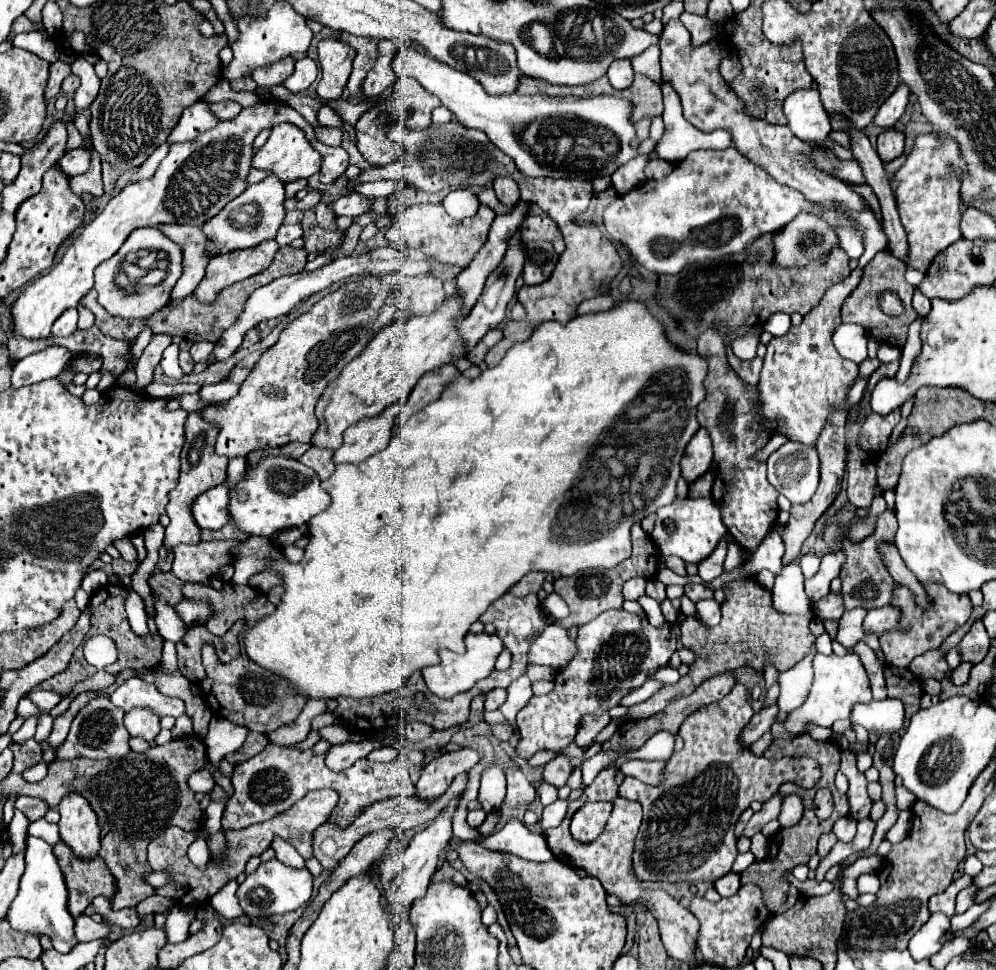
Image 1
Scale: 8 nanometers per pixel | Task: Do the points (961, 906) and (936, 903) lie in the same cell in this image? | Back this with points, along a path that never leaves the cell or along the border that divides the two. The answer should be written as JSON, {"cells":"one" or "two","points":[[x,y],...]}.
{"cells":"two","points":[[954,915],[956,898],[959,892],[968,888],[972,883]]}

